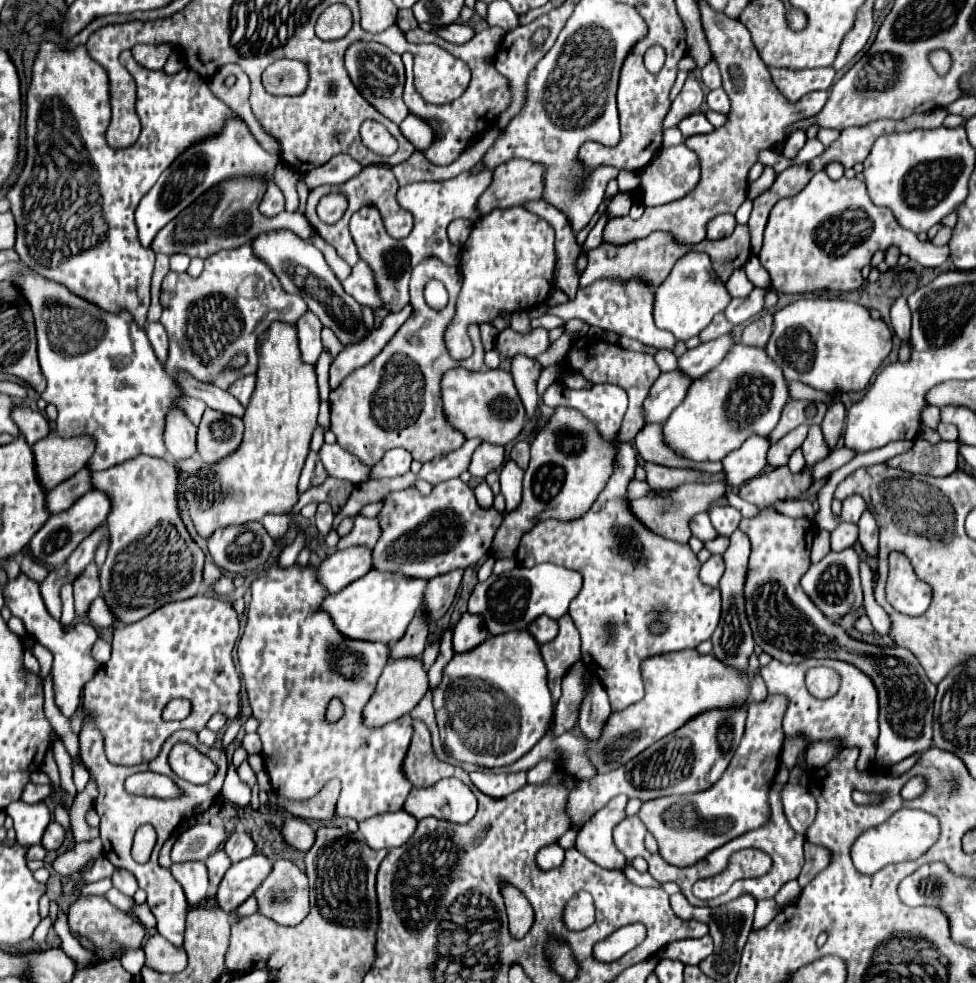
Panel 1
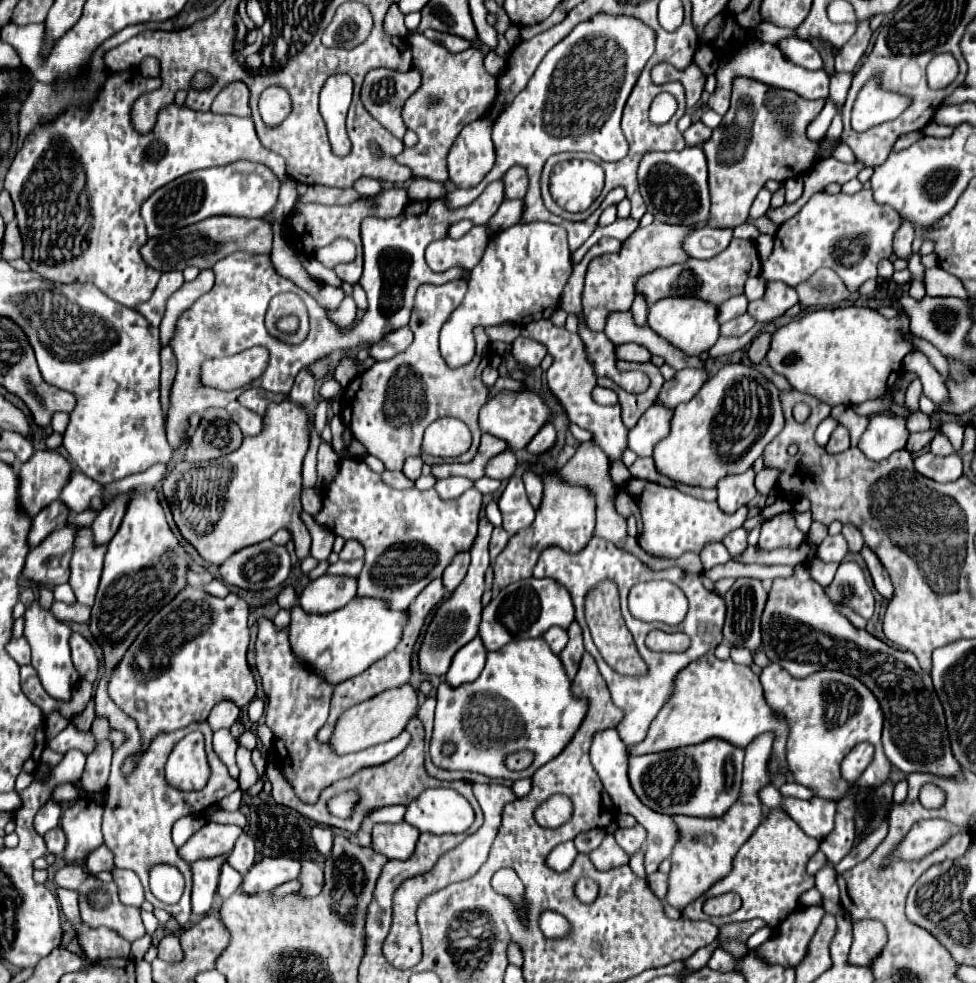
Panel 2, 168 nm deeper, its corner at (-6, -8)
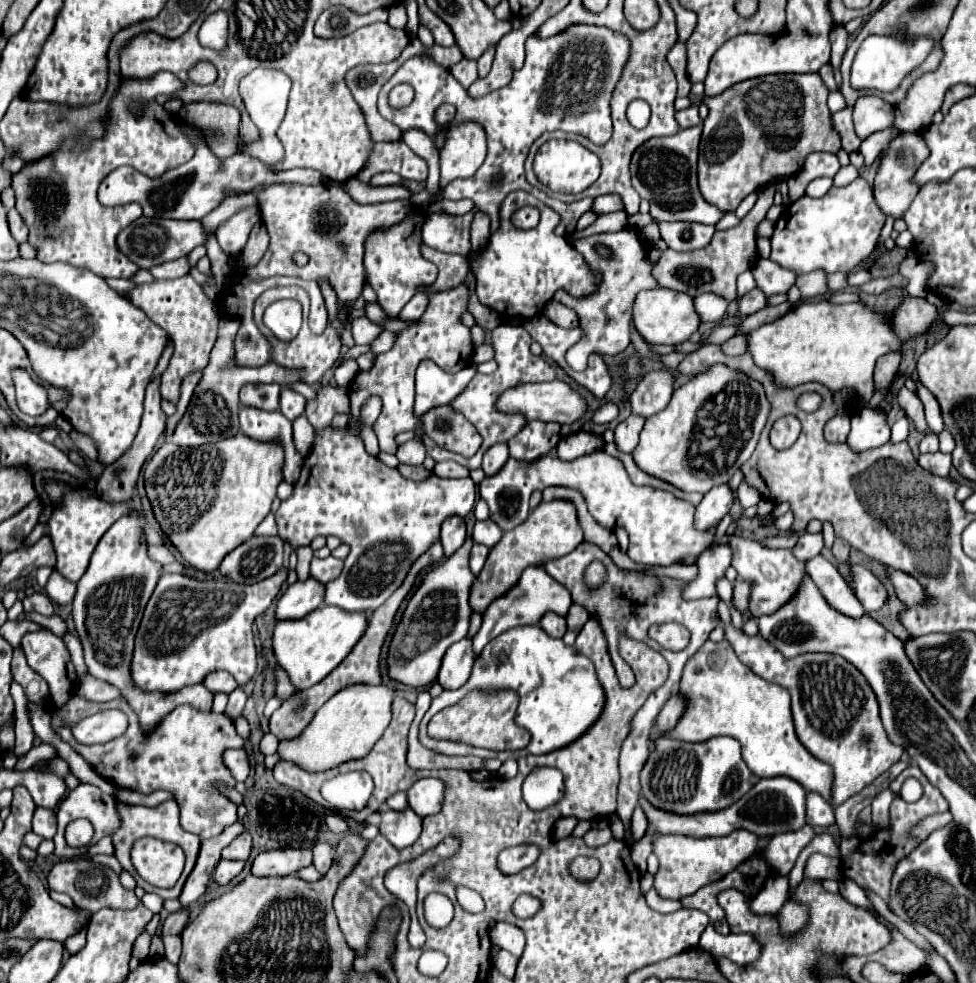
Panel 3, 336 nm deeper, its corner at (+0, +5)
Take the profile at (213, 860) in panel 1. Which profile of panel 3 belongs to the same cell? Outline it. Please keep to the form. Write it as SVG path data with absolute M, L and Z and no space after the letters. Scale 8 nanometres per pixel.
M221 859L219 865L213 871L213 879L219 885L227 885L233 877L237 877L245 867L245 861L229 861L229 859Z

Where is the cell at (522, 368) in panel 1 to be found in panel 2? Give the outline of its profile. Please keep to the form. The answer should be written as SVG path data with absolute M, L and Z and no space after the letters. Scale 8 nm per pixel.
M545 422L543 428L539 430L539 434L535 434L535 438L527 444L527 450L531 454L541 454L545 450L549 450L555 444L555 428L551 422Z

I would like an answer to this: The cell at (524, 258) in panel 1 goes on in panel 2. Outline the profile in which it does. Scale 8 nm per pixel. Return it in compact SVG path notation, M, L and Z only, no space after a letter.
M525 222L515 224L507 230L499 230L489 238L485 254L481 262L471 270L469 288L461 302L461 306L449 316L441 330L441 354L443 360L451 368L465 366L475 356L473 344L473 328L475 326L495 326L503 322L513 322L517 326L525 326L527 322L549 318L551 312L559 306L559 296L567 278L571 274L571 252L567 246L567 234L561 226L549 222Z

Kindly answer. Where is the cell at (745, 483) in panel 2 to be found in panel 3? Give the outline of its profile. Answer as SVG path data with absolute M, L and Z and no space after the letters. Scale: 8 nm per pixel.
M727 485L713 487L695 509L695 527L699 531L717 527L719 521L729 513L733 499L735 499L735 495L731 493L731 489Z

